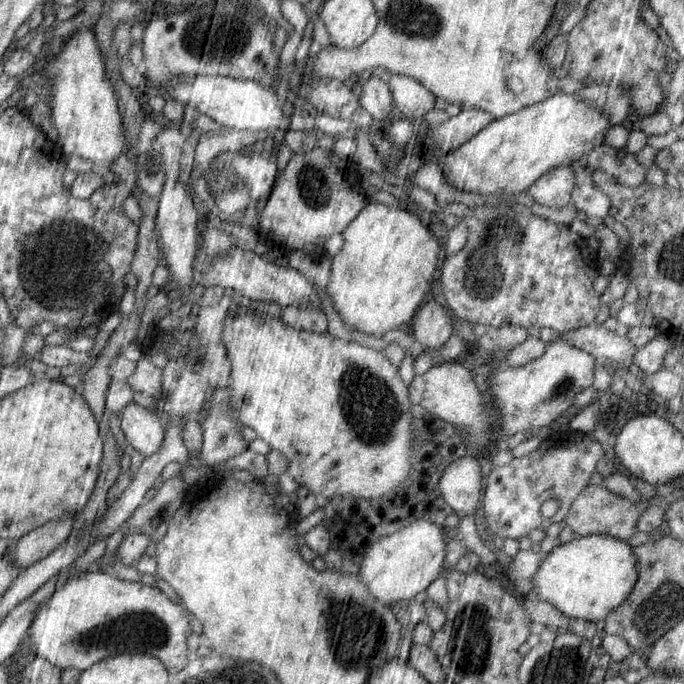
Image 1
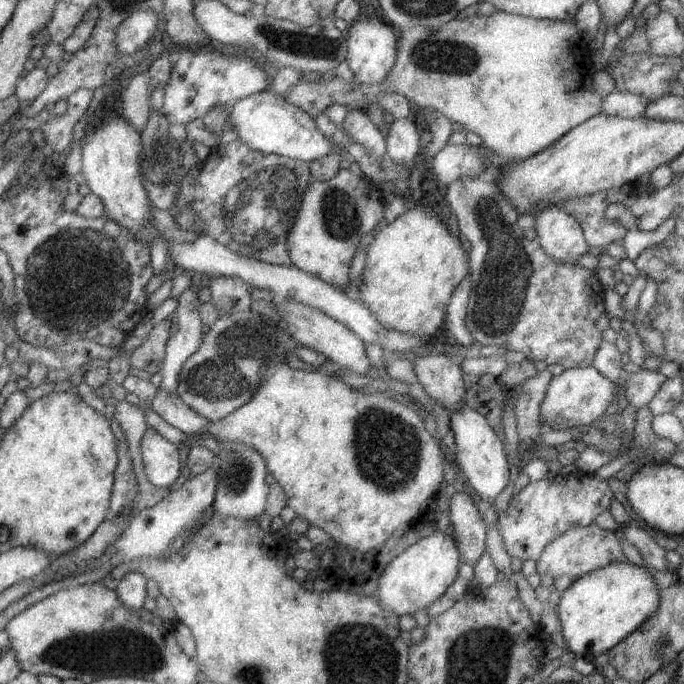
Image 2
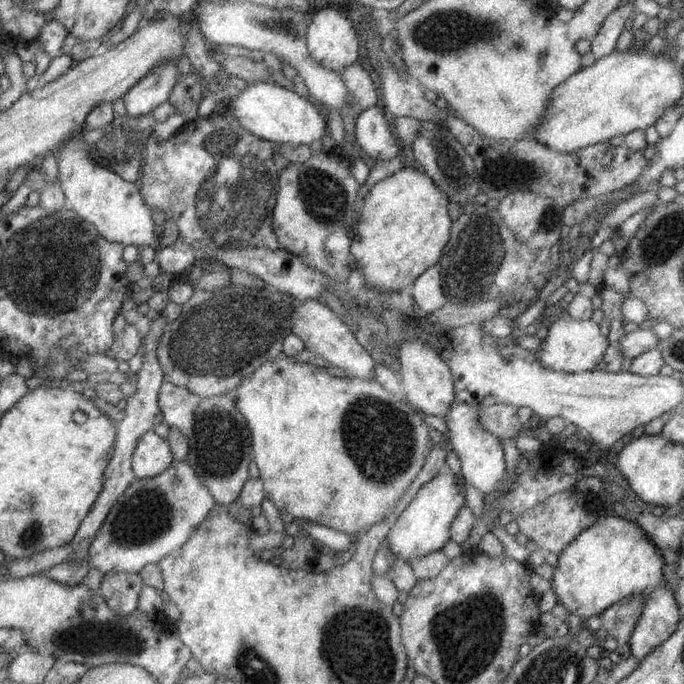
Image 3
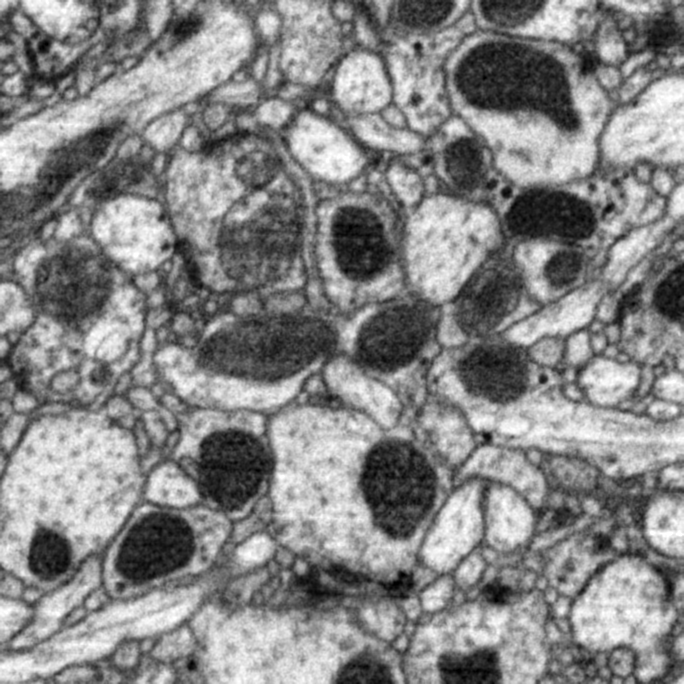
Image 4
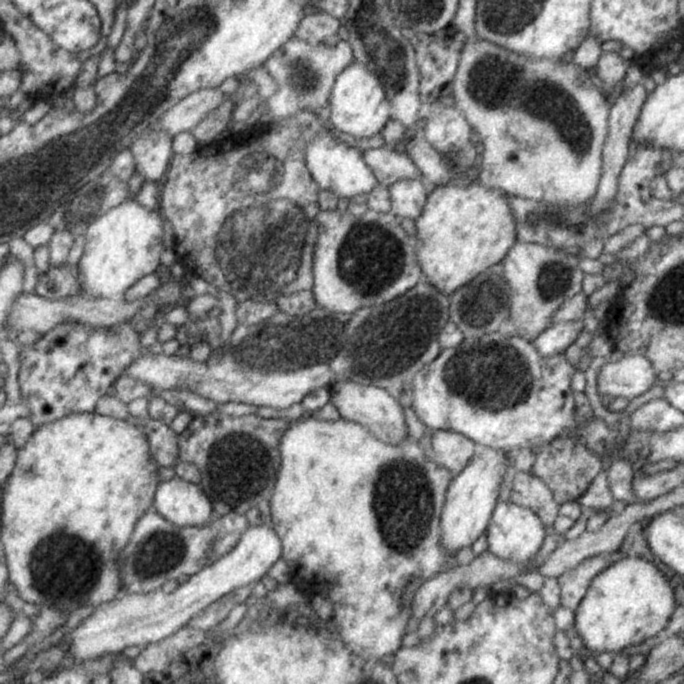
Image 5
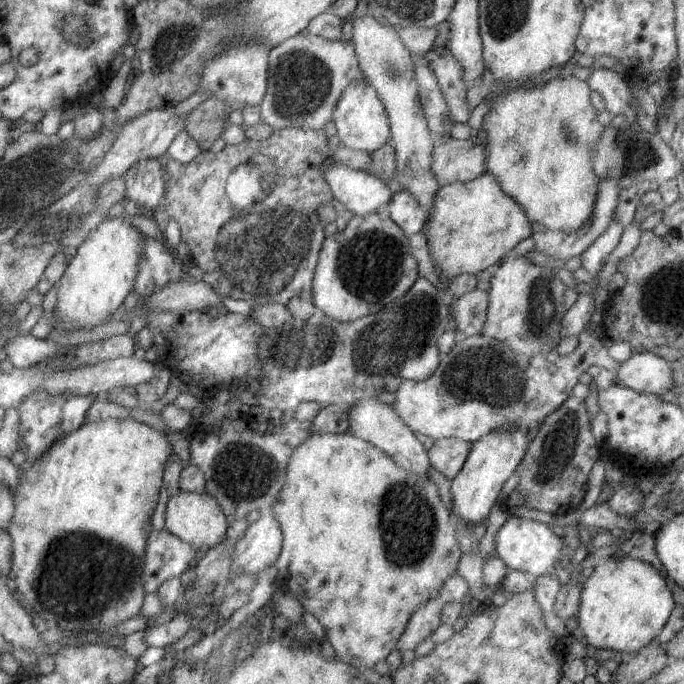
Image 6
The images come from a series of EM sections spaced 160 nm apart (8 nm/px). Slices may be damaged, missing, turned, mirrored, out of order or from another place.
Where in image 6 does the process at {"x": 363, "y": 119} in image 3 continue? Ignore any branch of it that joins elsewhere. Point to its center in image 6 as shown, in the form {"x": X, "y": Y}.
{"x": 404, "y": 209}

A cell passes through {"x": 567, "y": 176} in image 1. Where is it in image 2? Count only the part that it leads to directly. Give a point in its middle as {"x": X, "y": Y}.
{"x": 559, "y": 234}

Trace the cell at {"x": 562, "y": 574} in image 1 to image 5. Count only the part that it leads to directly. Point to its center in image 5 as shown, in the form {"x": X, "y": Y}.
{"x": 630, "y": 601}

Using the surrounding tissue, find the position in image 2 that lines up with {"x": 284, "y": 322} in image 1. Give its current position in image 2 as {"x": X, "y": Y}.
{"x": 297, "y": 342}

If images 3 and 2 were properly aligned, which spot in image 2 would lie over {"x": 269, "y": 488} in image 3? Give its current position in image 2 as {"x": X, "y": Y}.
{"x": 282, "y": 513}

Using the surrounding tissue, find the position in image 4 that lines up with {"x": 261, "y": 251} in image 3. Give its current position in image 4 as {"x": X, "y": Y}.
{"x": 285, "y": 276}

